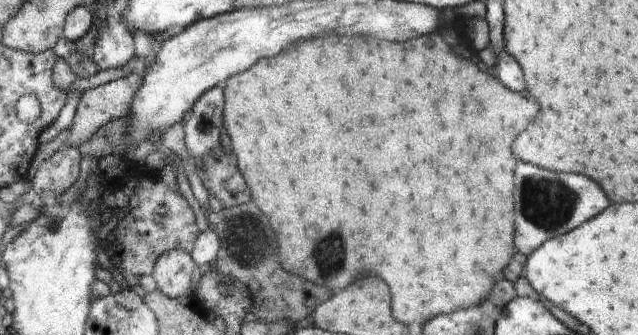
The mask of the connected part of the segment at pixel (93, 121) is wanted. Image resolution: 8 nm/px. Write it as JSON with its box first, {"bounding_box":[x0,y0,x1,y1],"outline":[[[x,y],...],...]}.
{"bounding_box":[66,74,140,148],"outline":[[[130,74],[130,77],[125,76],[118,80],[110,81],[108,84],[97,86],[96,88],[89,88],[82,92],[77,109],[75,110],[75,115],[73,116],[72,128],[70,129],[66,146],[79,148],[82,143],[88,141],[106,123],[130,115],[133,102],[139,91],[138,87],[140,87],[140,81],[132,81],[132,74]]]}

